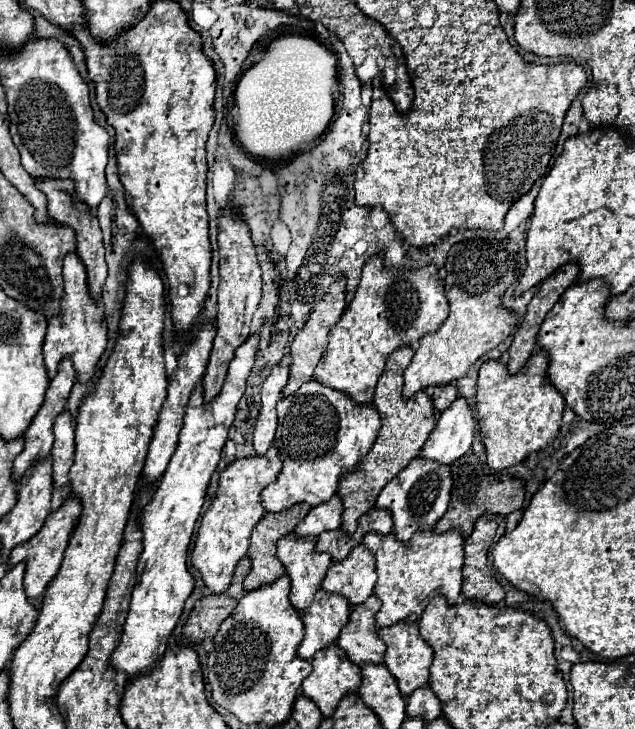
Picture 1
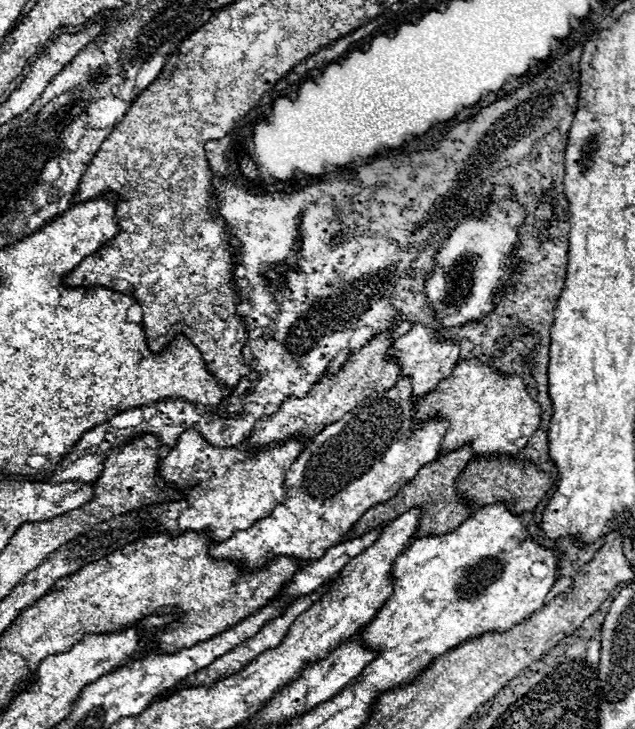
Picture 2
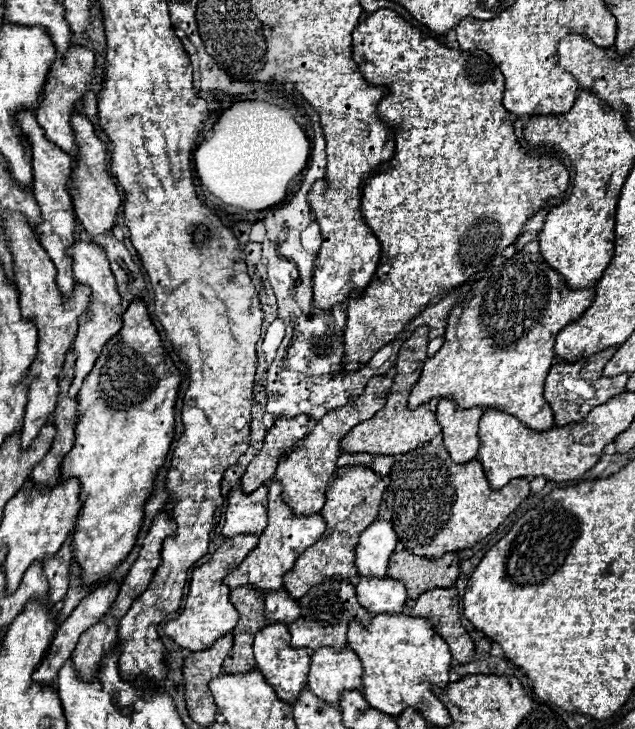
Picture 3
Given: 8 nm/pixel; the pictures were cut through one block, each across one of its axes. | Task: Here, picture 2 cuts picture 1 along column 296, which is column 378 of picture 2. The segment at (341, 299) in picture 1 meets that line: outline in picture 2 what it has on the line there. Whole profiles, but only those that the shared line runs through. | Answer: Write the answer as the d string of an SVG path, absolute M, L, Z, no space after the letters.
M384 330L376 334L372 340L368 340L358 352L350 354L338 368L322 374L318 382L314 382L310 394L306 398L286 398L280 406L280 410L268 418L260 418L250 434L250 446L258 448L262 444L280 442L290 438L296 432L304 432L308 440L312 440L316 434L320 434L328 424L342 418L342 414L350 412L358 406L360 400L370 396L374 390L388 390L396 384L400 374L400 364L396 358L388 356L388 350L392 348L392 330Z

